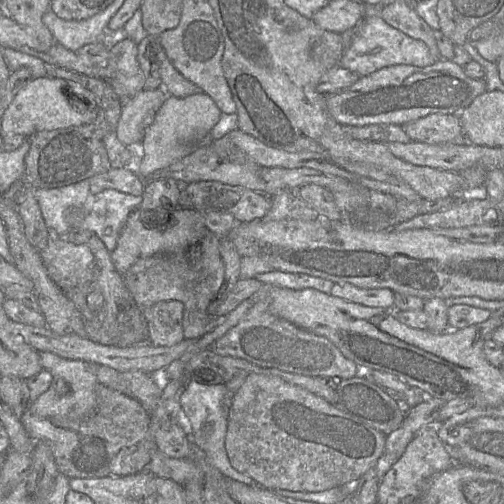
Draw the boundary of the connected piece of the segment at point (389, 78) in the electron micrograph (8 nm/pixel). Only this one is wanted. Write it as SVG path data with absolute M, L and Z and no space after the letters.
M438 59L427 67L394 65L361 77L356 83L327 96L330 115L341 124L368 126L394 124L403 126L429 114L459 113L486 90L485 79L466 76L464 68L447 59Z

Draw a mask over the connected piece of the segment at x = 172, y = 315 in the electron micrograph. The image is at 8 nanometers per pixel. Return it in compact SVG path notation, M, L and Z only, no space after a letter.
M179 301L158 302L141 312L147 324L147 343L169 347L184 339L181 326L183 305Z

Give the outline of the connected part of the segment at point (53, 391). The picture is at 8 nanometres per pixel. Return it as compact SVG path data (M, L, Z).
M48 351L39 352L43 370L49 371L53 381L49 389L30 402L27 410L50 420L79 421L91 414L96 405L95 387L98 381L89 362L66 359Z

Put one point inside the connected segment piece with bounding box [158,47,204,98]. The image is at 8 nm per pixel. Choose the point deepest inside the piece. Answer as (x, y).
(173, 82)

